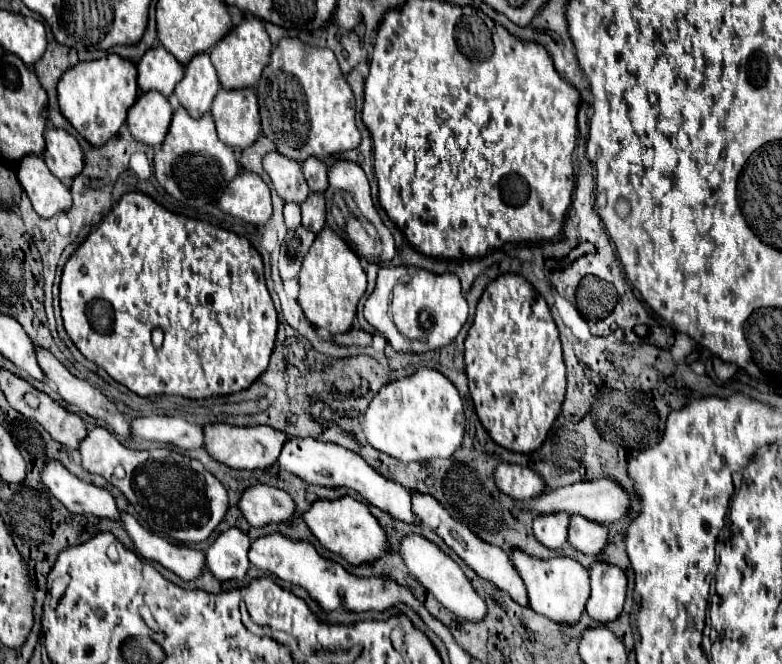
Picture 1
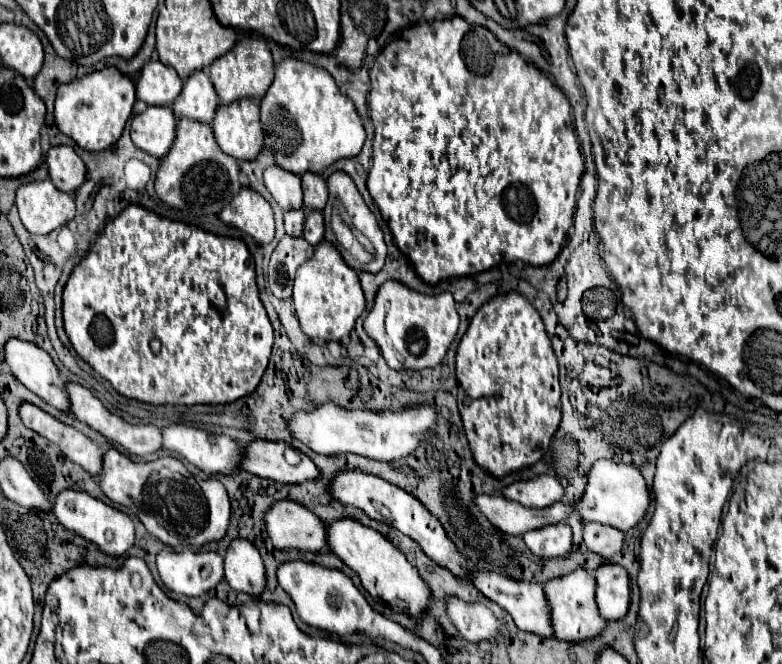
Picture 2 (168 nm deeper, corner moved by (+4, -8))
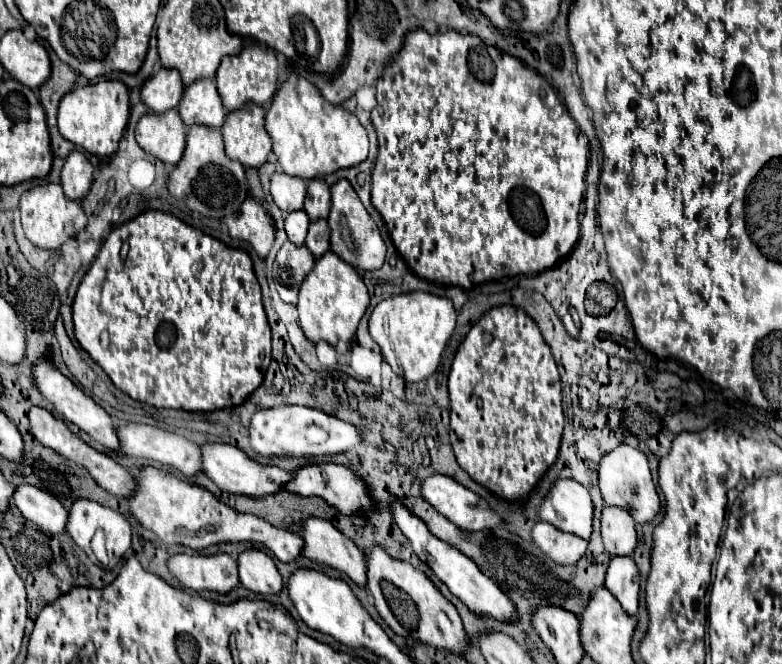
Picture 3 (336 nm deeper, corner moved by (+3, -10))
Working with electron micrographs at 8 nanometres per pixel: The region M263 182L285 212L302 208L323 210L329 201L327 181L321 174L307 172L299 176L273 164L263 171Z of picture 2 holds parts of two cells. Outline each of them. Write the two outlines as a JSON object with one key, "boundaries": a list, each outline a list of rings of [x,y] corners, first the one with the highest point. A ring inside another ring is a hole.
{"boundaries":[[[[273,164],[263,171],[263,182],[283,211],[303,208],[301,176],[282,169],[278,164]]],[[[304,173],[301,176],[303,208],[305,210],[323,210],[329,201],[327,181],[317,173]]]]}

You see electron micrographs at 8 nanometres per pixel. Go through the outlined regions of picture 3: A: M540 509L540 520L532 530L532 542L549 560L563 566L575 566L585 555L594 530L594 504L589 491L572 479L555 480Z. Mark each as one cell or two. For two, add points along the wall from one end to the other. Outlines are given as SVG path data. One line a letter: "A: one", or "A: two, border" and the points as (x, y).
A: two, border (540, 520), (545, 520), (562, 530), (572, 532), (587, 540)

